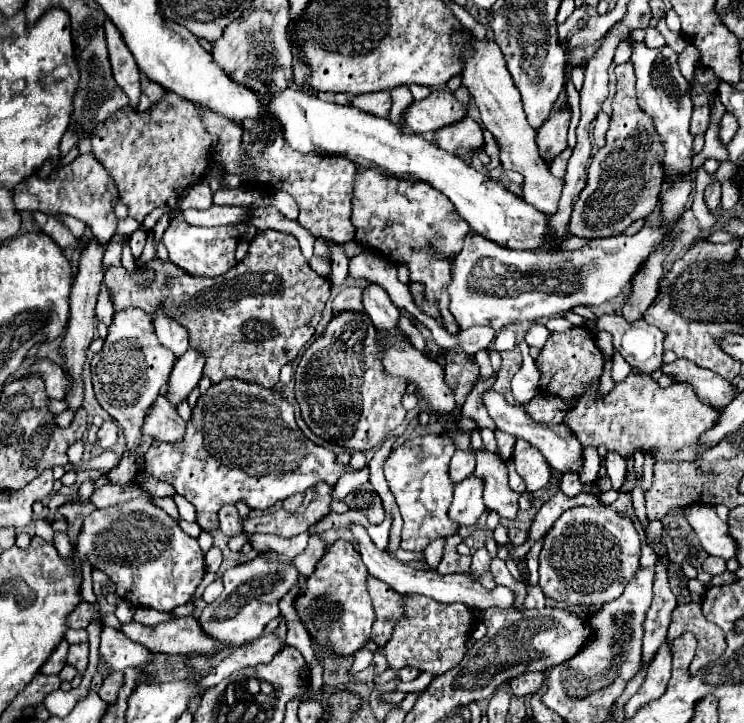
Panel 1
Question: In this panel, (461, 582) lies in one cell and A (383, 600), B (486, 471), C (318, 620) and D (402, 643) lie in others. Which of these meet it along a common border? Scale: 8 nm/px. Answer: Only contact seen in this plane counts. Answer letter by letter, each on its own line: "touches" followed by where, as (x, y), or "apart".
A: touches (387, 584)
B: apart
C: touches (363, 561)
D: touches (441, 601)

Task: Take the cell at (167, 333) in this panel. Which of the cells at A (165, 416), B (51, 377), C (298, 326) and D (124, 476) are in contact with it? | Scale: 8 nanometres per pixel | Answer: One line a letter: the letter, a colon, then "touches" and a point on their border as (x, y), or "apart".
A: apart
B: apart
C: touches (175, 321)
D: touches (160, 342)

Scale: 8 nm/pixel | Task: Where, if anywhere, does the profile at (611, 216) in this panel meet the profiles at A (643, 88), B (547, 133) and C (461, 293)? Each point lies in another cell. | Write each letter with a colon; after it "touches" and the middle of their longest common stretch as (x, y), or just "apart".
A: touches (648, 115)
B: apart
C: touches (606, 237)

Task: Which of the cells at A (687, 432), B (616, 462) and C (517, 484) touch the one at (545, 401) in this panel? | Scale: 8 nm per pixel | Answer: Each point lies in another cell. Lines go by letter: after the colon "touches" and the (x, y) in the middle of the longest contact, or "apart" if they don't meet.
A: touches (559, 398)
B: apart
C: apart

